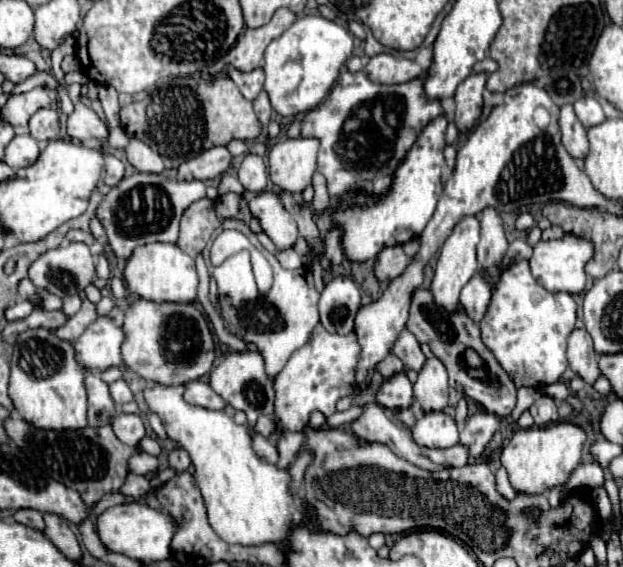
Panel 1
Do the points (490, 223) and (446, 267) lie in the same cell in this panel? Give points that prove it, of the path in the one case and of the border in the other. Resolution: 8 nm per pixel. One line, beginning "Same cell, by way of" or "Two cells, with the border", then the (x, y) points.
Two cells, with the border (478, 216), (480, 221), (480, 241), (477, 245), (476, 252), (479, 260), (480, 270)

